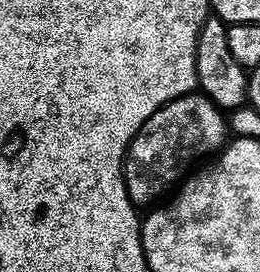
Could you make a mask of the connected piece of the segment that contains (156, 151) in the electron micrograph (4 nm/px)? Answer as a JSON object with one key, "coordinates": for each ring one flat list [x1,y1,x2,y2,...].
{"coordinates":[[200,92,183,94,166,102,142,128,135,133,129,151,130,157,143,158,143,178,155,182,159,174,171,174,182,166,191,166,198,158,206,159,223,149,229,138,229,122,223,114]]}

